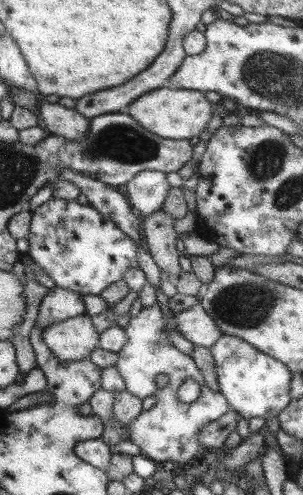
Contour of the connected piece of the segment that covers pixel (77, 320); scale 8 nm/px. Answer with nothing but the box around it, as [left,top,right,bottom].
[41,314,99,361]

